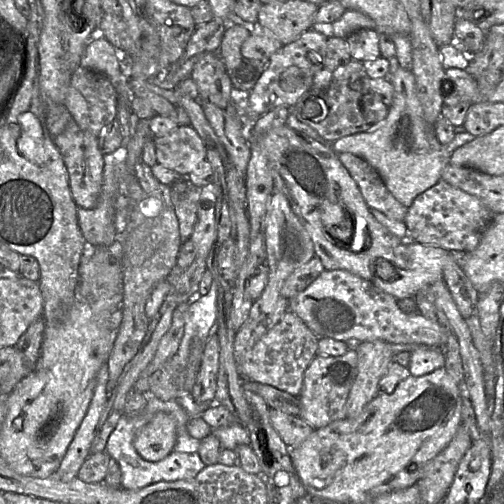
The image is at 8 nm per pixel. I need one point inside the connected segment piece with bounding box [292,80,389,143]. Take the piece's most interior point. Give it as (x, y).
(352, 108)

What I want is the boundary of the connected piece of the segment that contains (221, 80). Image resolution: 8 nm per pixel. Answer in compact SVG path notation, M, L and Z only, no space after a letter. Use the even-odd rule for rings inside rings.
M217 53L200 55L191 72L191 78L198 86L201 100L208 100L226 111L231 111L231 114L238 113L237 105L232 99L233 85Z

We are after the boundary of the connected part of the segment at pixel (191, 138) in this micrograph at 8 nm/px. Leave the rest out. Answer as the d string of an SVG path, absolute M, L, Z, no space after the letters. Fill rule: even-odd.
M178 125L165 136L154 137L157 162L188 176L200 162L206 160L207 145L195 129L189 125Z

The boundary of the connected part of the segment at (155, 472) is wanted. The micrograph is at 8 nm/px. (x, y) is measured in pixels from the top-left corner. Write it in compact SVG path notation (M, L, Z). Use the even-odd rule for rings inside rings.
M148 396L146 406L139 414L130 417L121 415L117 426L108 438L106 452L120 466L123 489L139 490L162 481L193 479L206 466L197 453L201 440L192 437L187 431L189 418L190 415L176 400L163 401L154 396ZM160 412L174 418L177 425L177 440L174 450L167 457L158 462L149 462L144 460L135 450L134 437L143 425Z

